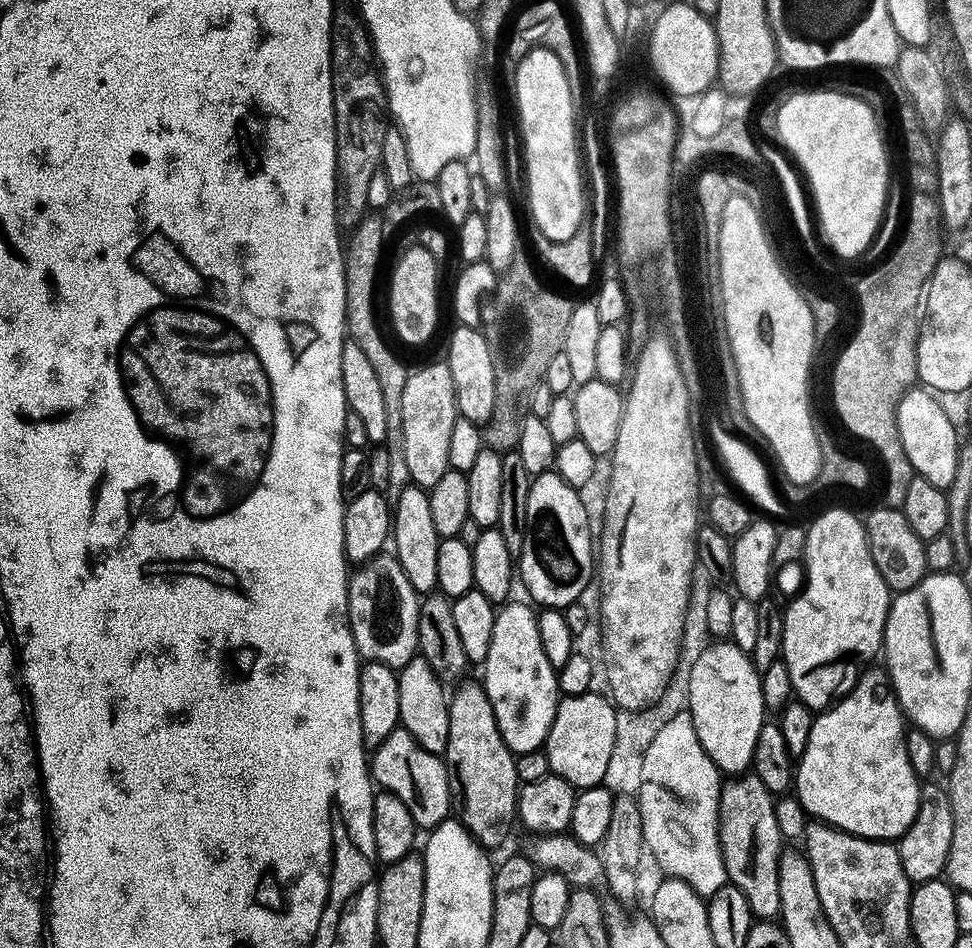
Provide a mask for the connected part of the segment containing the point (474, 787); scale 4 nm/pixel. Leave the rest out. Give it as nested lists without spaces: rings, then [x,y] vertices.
[[[467,681],[463,683],[451,697],[449,708],[450,742],[444,755],[451,784],[452,807],[455,819],[464,825],[464,829],[475,838],[484,849],[500,848],[508,840],[512,827],[518,824],[518,809],[520,806],[520,783],[517,778],[517,757],[506,746],[502,738],[497,716],[488,692],[481,683]]]

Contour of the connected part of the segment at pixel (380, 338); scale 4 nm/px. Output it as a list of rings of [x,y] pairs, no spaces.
[[[365,218],[351,233],[352,241],[346,244],[346,263],[344,277],[348,287],[348,322],[347,335],[358,346],[362,346],[366,358],[374,366],[374,371],[382,381],[382,390],[386,393],[386,411],[389,432],[386,433],[386,447],[390,454],[390,488],[386,495],[389,501],[402,498],[405,489],[410,486],[410,466],[406,466],[406,426],[402,426],[402,394],[406,394],[406,382],[410,375],[407,368],[394,353],[388,349],[384,336],[380,333],[380,324],[376,321],[376,279],[380,276],[380,263],[384,260],[384,232],[386,225],[383,219]]]

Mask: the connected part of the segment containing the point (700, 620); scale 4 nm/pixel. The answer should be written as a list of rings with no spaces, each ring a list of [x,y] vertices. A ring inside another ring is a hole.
[[[700,561],[694,566],[694,573],[691,579],[690,606],[687,608],[686,626],[683,627],[683,640],[680,647],[678,666],[672,675],[670,686],[662,699],[652,708],[646,711],[617,713],[618,727],[615,734],[614,755],[610,760],[610,767],[607,770],[603,785],[610,789],[617,796],[635,797],[639,795],[642,788],[642,772],[644,771],[644,758],[648,749],[657,735],[676,716],[688,709],[690,698],[690,683],[694,674],[695,665],[705,654],[712,644],[710,625],[708,625],[707,609],[710,607],[710,597],[716,591],[716,583],[707,567]]]

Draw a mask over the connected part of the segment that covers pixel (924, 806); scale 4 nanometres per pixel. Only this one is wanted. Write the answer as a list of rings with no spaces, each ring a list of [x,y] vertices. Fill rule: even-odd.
[[[925,783],[920,790],[918,814],[906,830],[906,834],[898,841],[902,867],[906,870],[906,878],[914,886],[931,880],[941,879],[947,873],[950,862],[950,850],[954,846],[954,806],[952,793],[940,784]]]

